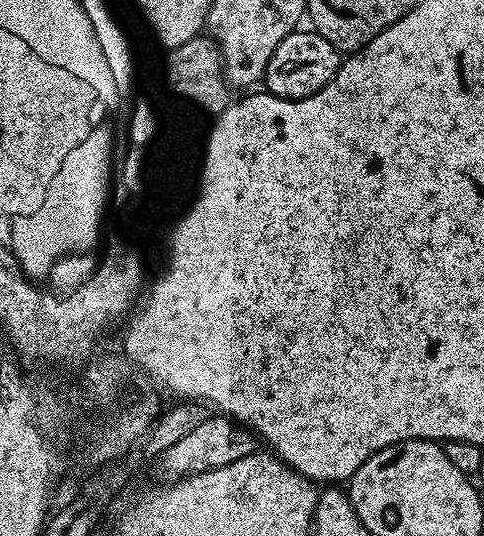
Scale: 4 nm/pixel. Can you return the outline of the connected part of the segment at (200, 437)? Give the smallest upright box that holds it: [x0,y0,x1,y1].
[152,416,260,484]

